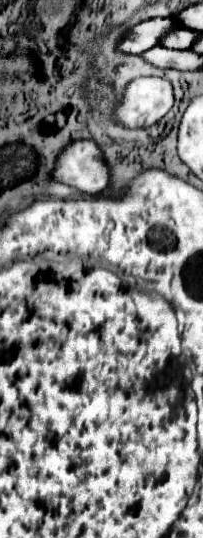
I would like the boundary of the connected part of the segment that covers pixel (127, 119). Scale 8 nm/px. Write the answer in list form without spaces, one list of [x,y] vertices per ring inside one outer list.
[[[139,77],[127,85],[125,97],[117,107],[117,121],[125,127],[151,127],[175,103],[171,81],[163,77]]]

